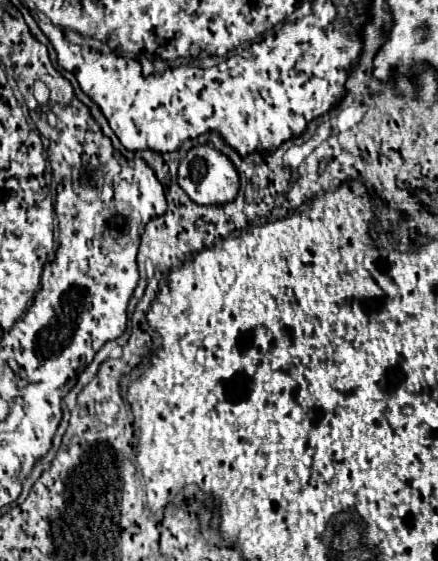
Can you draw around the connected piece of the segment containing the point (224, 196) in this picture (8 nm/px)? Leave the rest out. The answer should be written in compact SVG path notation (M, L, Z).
M195 146L187 152L183 162L179 164L177 182L183 192L199 206L225 206L235 200L239 188L239 176L235 166L227 160L227 156L211 146Z

